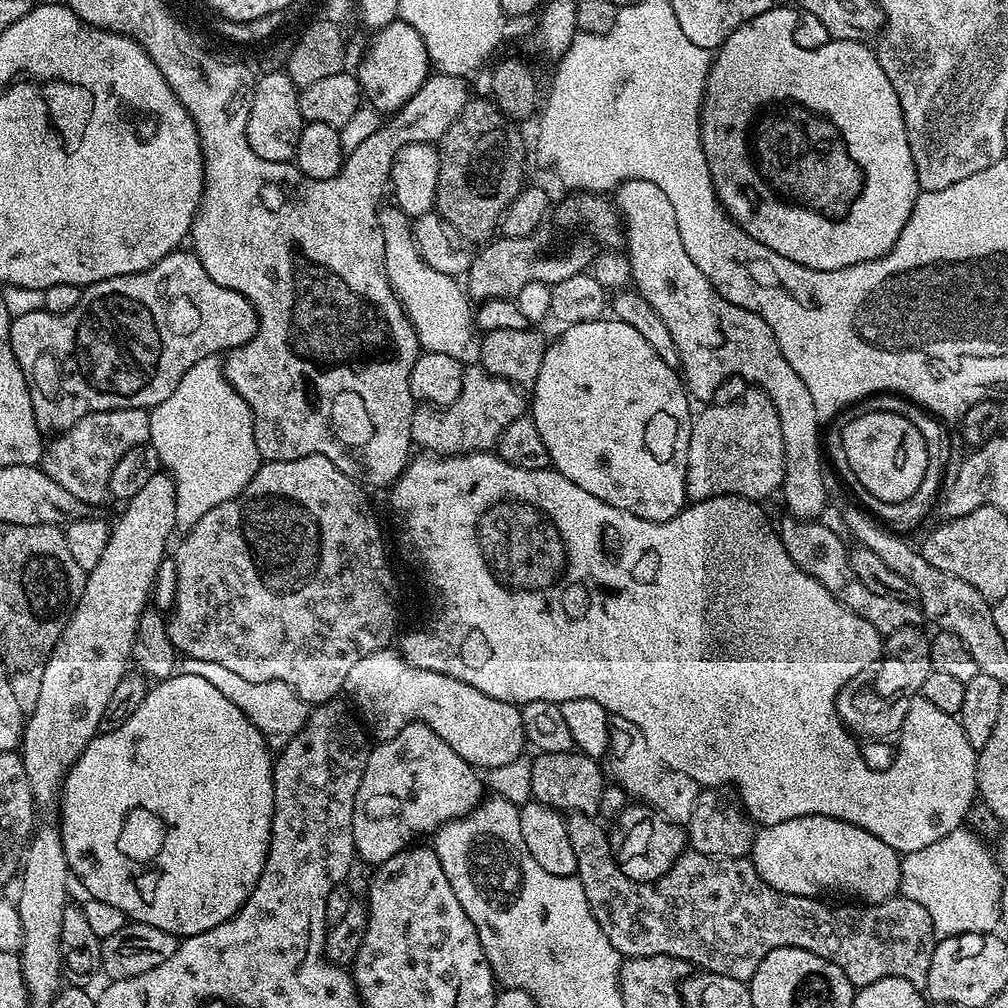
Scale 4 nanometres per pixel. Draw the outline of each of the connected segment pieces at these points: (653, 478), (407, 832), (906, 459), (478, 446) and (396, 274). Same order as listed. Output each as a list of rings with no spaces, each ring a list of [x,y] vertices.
[[[601,318],[573,324],[565,327],[561,332],[564,333],[553,344],[551,341],[547,345],[542,370],[538,370],[538,378],[531,389],[531,392],[533,391],[532,400],[530,396],[530,415],[532,421],[538,426],[538,434],[542,438],[542,442],[546,442],[548,453],[552,459],[551,467],[563,474],[570,482],[582,486],[582,490],[586,490],[586,494],[594,494],[594,498],[615,508],[620,508],[624,512],[634,514],[638,518],[658,521],[674,518],[686,504],[684,479],[688,469],[688,443],[693,422],[693,417],[688,416],[690,396],[677,369],[666,366],[666,362],[662,362],[662,358],[658,358],[658,354],[654,354],[654,350],[650,350],[646,338],[642,338],[642,334],[638,334],[638,330],[634,330],[634,326],[626,326],[615,318]]]
[[[408,724],[403,730],[400,731],[395,738],[387,742],[380,742],[375,745],[369,751],[368,754],[368,765],[366,770],[362,774],[362,782],[358,786],[358,794],[354,798],[354,818],[352,819],[352,837],[354,838],[354,846],[356,847],[357,853],[371,866],[379,866],[386,858],[390,858],[394,854],[404,851],[405,848],[409,847],[413,843],[412,835],[415,832],[428,832],[428,834],[435,833],[436,829],[441,828],[443,824],[448,824],[452,820],[458,820],[462,816],[467,816],[473,808],[477,807],[481,803],[482,795],[480,796],[480,782],[482,786],[482,776],[477,769],[473,768],[472,765],[467,764],[466,761],[459,758],[447,758],[448,760],[423,760],[420,757],[420,751],[427,746],[428,743],[433,743],[434,737],[431,730],[424,724]]]
[[[864,412],[840,432],[850,462],[851,479],[857,480],[869,496],[882,502],[902,502],[914,494],[928,469],[928,447],[919,427],[896,412]]]
[[[465,367],[462,392],[454,402],[443,406],[420,406],[413,411],[408,427],[411,443],[415,447],[417,444],[425,453],[441,458],[495,449],[500,443],[502,430],[525,415],[526,400],[520,397],[520,392],[517,385],[490,375],[485,368]]]
[[[383,205],[377,216],[382,231],[384,272],[415,328],[421,347],[427,352],[448,354],[456,359],[463,357],[474,333],[474,324],[472,308],[461,283],[453,276],[426,266],[413,242],[410,218],[399,207]]]

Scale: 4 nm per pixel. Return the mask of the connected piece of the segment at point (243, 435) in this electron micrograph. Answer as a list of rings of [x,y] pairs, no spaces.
[[[212,358],[190,366],[174,394],[151,409],[148,438],[163,471],[176,481],[176,522],[184,530],[196,524],[206,510],[214,510],[214,506],[239,496],[262,463],[254,438],[254,410],[236,393],[234,386],[224,377],[223,367]]]

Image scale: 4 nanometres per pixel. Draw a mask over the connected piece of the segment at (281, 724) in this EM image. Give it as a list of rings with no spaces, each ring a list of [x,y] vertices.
[[[191,658],[181,659],[178,668],[180,672],[206,678],[210,686],[222,690],[222,694],[226,694],[226,698],[230,698],[230,702],[234,702],[234,706],[238,706],[242,714],[246,714],[246,718],[259,730],[273,749],[279,750],[289,744],[304,729],[304,723],[308,721],[309,705],[305,704],[297,696],[296,691],[281,680],[250,682],[246,678],[241,678],[239,674],[234,674],[234,670],[226,670],[226,666],[218,666],[218,662]]]

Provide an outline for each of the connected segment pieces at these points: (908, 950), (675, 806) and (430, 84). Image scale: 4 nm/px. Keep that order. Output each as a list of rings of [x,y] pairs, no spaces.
[[[573,812],[566,820],[568,833],[570,834],[570,842],[574,846],[574,858],[578,858],[576,876],[582,886],[582,890],[586,894],[586,902],[588,903],[588,909],[592,912],[592,917],[598,922],[598,926],[606,939],[620,951],[621,957],[673,956],[679,960],[687,960],[693,965],[709,964],[709,966],[713,968],[711,971],[717,976],[729,976],[735,980],[748,982],[751,981],[752,975],[756,973],[758,966],[766,958],[766,954],[770,954],[779,948],[801,948],[810,954],[814,954],[818,958],[822,958],[826,962],[836,964],[838,970],[842,970],[842,974],[846,974],[846,978],[857,989],[865,988],[868,984],[878,982],[882,978],[902,978],[918,989],[923,989],[925,985],[927,985],[928,975],[930,974],[930,962],[932,961],[932,955],[938,943],[938,937],[934,926],[931,924],[930,914],[926,914],[926,906],[918,906],[918,902],[909,900],[908,897],[903,894],[897,894],[893,896],[891,900],[884,900],[881,904],[869,904],[864,902],[859,905],[861,908],[855,908],[852,904],[823,904],[820,898],[817,898],[815,895],[795,896],[789,892],[779,892],[777,888],[770,887],[768,883],[760,877],[751,859],[741,858],[739,860],[726,860],[718,856],[707,856],[701,852],[691,850],[685,851],[684,855],[679,856],[670,871],[668,871],[665,876],[661,876],[655,883],[631,880],[626,874],[622,874],[622,870],[616,865],[616,859],[612,853],[612,842],[606,828],[603,828],[598,821],[592,819],[596,818],[593,818],[587,812]]]
[[[617,716],[611,721],[610,733],[610,756],[613,760],[606,764],[607,775],[611,779],[613,776],[620,783],[621,790],[632,795],[633,801],[643,802],[663,812],[666,819],[673,820],[678,825],[687,825],[690,814],[694,814],[696,799],[702,790],[701,785],[696,784],[694,778],[668,768],[661,760],[657,760],[650,746],[646,746],[642,730],[638,730],[634,722]]]
[[[445,72],[429,75],[428,79],[422,82],[420,89],[397,112],[391,113],[382,126],[369,137],[371,140],[390,140],[390,146],[396,152],[409,143],[410,138],[427,138],[429,141],[439,142],[446,130],[450,130],[454,118],[462,114],[462,106],[466,106],[470,98],[468,82],[465,77],[451,76]]]

